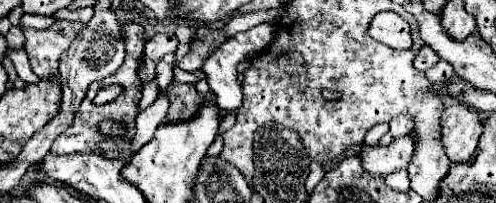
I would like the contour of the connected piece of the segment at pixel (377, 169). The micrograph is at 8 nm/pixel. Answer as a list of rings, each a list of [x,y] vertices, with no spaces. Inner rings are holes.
[[[410,135],[394,139],[388,147],[370,147],[362,145],[358,157],[362,159],[364,171],[370,171],[370,175],[386,177],[398,169],[406,169],[414,151],[414,139]]]

